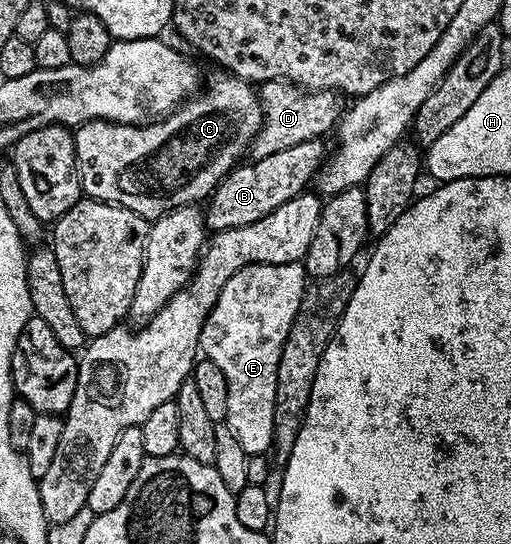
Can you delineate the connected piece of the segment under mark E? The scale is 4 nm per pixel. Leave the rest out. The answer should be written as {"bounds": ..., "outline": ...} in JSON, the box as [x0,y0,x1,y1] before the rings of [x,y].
{"bounds":[199,262,309,455],"outline":[[[302,262],[281,265],[250,263],[225,281],[225,289],[221,289],[221,297],[217,297],[217,305],[213,305],[201,329],[199,346],[202,354],[213,361],[213,365],[225,373],[225,381],[229,381],[229,413],[225,421],[247,455],[262,455],[272,450],[275,441],[273,405],[277,397],[277,365],[308,282],[309,276]]]}

